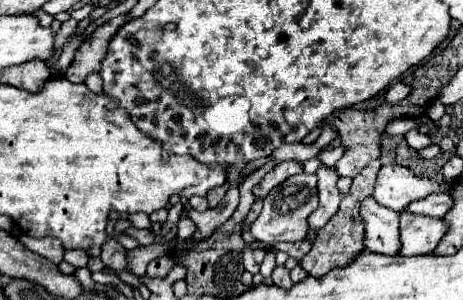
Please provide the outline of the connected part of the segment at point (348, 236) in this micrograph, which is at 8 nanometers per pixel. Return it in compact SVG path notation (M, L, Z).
M373 160L371 164L367 164L367 168L363 168L355 178L353 178L353 184L351 184L351 190L347 196L343 196L341 200L341 206L339 206L339 212L329 220L329 224L325 224L319 232L317 232L317 240L311 248L311 252L299 262L311 276L323 276L327 274L329 270L337 268L337 266L345 266L357 252L363 250L363 222L359 218L359 202L365 198L365 196L371 196L373 192L373 184L375 184L375 176L379 172L379 160Z

